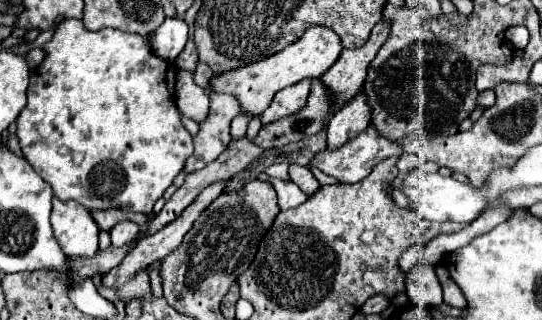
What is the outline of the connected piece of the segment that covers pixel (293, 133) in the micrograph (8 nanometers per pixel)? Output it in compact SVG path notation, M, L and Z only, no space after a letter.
M313 80L307 106L287 118L261 126L253 142L265 150L279 148L289 142L299 142L305 136L317 134L321 130L321 118L327 118L327 112L329 112L329 98L325 98L321 82Z

